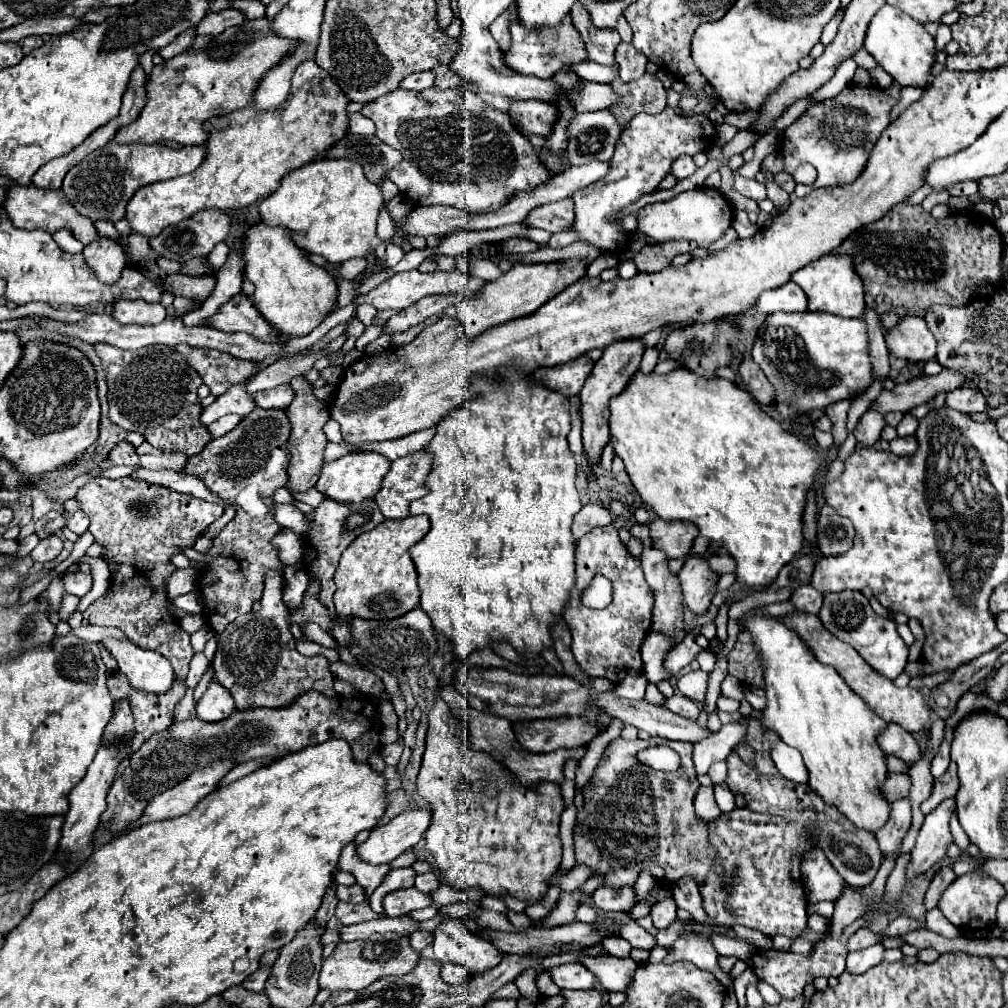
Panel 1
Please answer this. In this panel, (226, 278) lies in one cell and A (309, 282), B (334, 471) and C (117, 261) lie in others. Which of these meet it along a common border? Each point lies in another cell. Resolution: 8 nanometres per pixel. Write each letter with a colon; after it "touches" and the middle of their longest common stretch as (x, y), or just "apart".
A: touches (243, 257)
B: apart
C: apart

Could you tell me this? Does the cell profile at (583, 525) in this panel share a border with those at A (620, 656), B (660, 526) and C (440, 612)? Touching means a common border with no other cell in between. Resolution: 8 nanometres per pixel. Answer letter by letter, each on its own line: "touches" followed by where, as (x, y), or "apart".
A: touches (590, 530)
B: apart
C: touches (571, 525)

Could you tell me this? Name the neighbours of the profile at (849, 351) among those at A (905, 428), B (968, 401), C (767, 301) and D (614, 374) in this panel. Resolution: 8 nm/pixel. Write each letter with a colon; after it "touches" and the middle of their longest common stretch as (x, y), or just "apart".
A: apart
B: apart
C: touches (786, 312)
D: apart

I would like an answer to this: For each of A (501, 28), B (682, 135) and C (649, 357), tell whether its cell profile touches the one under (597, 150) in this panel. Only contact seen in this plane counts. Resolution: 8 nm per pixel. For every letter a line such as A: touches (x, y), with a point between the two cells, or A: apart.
A: apart
B: touches (615, 143)
C: apart

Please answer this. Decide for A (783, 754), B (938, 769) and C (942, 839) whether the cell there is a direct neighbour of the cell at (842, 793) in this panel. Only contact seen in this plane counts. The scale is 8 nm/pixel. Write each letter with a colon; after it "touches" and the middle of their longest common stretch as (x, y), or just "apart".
A: touches (801, 756)
B: apart
C: apart

